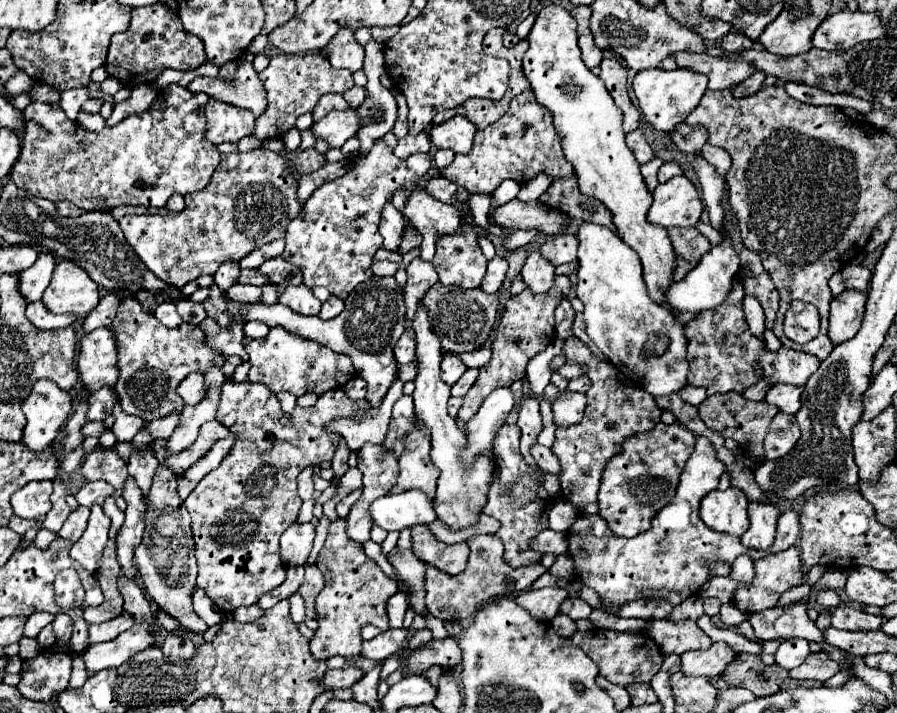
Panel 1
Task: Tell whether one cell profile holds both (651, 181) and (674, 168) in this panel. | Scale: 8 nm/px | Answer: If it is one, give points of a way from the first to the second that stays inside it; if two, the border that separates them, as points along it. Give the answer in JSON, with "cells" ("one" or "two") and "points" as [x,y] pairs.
{"cells":"two","points":[[659,184],[657,174],[660,170],[660,167],[662,167],[662,165],[664,165],[665,162]]}

